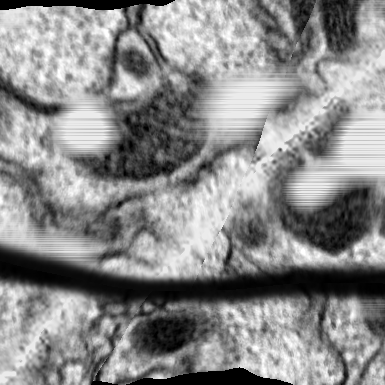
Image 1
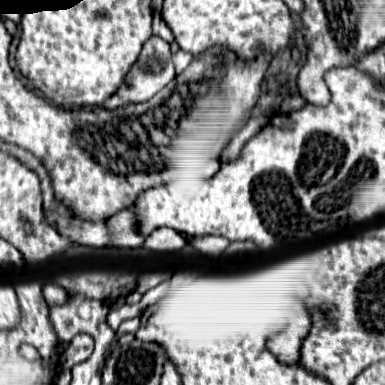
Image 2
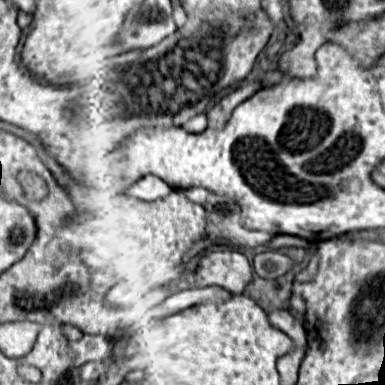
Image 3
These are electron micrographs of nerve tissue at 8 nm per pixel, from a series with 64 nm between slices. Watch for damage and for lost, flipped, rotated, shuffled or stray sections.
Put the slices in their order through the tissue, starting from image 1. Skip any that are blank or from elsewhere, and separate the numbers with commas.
1, 2, 3

